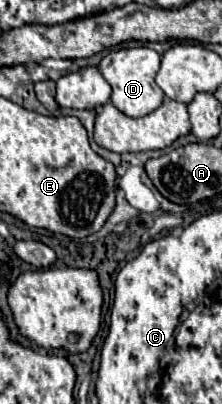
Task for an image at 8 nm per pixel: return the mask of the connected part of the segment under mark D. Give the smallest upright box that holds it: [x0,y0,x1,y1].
[99,46,165,118]

